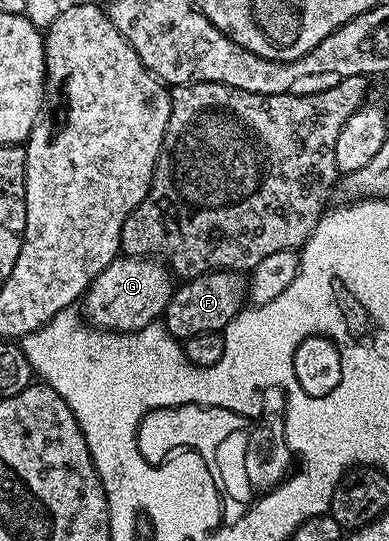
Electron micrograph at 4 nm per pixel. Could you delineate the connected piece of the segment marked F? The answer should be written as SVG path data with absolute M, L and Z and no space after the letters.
M206 272L203 276L183 280L180 285L172 291L169 306L161 317L168 334L180 342L193 334L222 333L224 326L243 311L248 299L248 281L238 272Z

